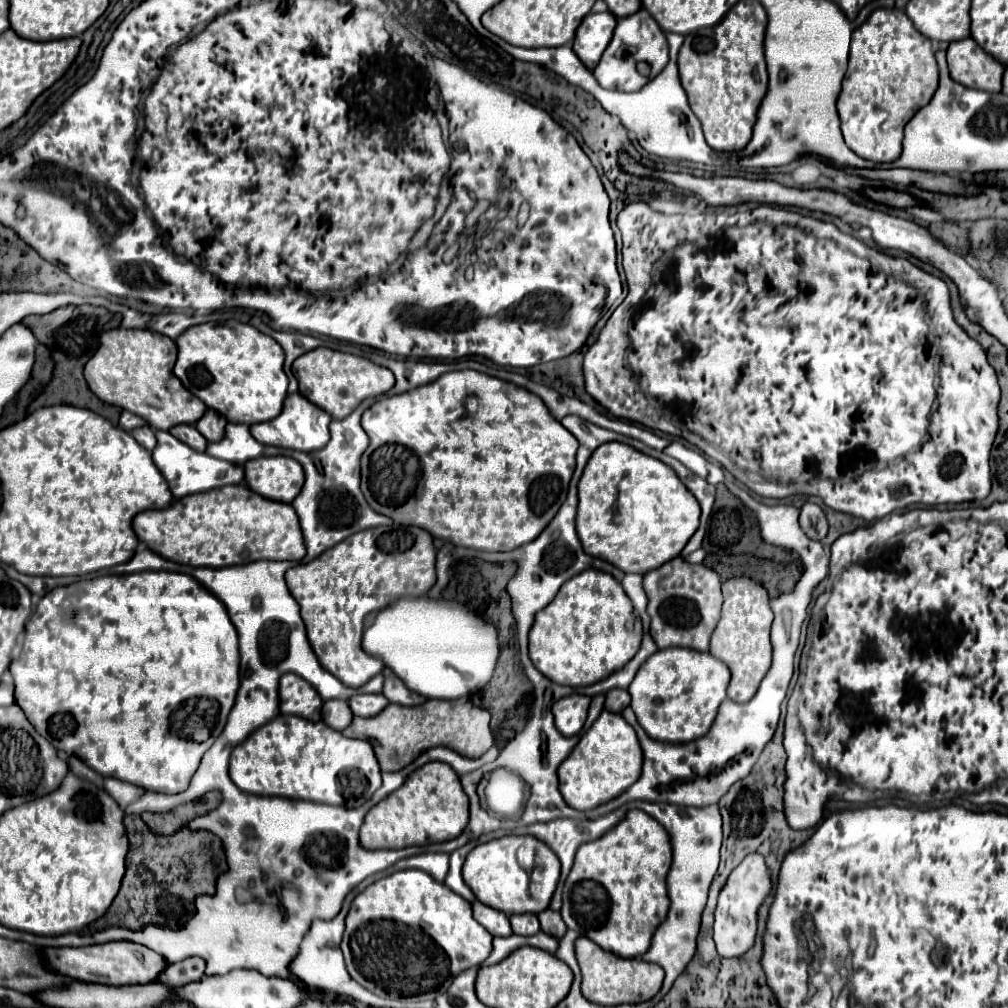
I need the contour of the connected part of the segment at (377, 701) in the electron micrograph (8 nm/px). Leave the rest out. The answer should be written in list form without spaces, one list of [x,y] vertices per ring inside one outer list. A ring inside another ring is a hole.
[[[357,693],[347,703],[349,703],[353,715],[357,715],[357,717],[371,717],[371,715],[377,715],[379,711],[383,711],[389,701],[381,693],[377,693],[377,695]]]

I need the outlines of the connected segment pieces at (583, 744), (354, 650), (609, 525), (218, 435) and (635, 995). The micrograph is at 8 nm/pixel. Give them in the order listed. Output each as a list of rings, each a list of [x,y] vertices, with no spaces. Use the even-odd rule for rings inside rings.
[[[603,709],[599,719],[581,737],[571,755],[559,765],[559,791],[573,809],[587,811],[615,799],[631,787],[641,775],[641,765],[643,753],[635,729],[619,713]]]
[[[391,525],[391,527],[375,527],[367,531],[359,531],[343,543],[337,543],[331,547],[331,551],[325,551],[319,555],[319,559],[313,559],[303,565],[295,565],[285,573],[287,587],[295,601],[301,607],[301,617],[307,627],[307,637],[309,643],[321,663],[323,669],[327,669],[331,675],[335,675],[341,683],[347,687],[361,687],[365,685],[371,677],[381,673],[383,663],[381,659],[369,655],[361,647],[361,635],[363,635],[363,617],[369,611],[379,611],[393,603],[399,597],[419,597],[425,595],[431,585],[435,583],[435,547],[433,547],[433,537],[419,529],[419,527],[401,527],[401,525]]]
[[[603,443],[603,447],[599,447],[599,451],[593,451],[591,459],[587,461],[581,481],[579,481],[579,507],[577,507],[577,535],[583,543],[585,553],[611,561],[615,567],[619,567],[623,573],[647,573],[651,569],[661,567],[663,563],[671,561],[673,557],[677,557],[681,553],[681,549],[687,545],[687,541],[691,539],[691,535],[697,531],[699,527],[699,503],[695,503],[695,495],[691,495],[687,491],[687,487],[683,487],[683,483],[679,483],[679,477],[675,475],[675,471],[671,471],[671,467],[667,467],[665,463],[661,463],[659,459],[653,459],[649,455],[643,455],[641,451],[635,451],[633,447],[625,445],[625,443]]]
[[[207,409],[205,415],[195,423],[197,431],[199,431],[207,441],[223,439],[223,435],[225,435],[225,425],[227,425],[227,419],[223,419],[223,415],[219,415],[219,413],[213,411],[213,409]]]
[[[579,937],[575,941],[575,955],[583,973],[581,991],[587,999],[599,1005],[621,1005],[621,1003],[639,1003],[651,999],[663,983],[663,969],[655,963],[647,963],[643,959],[623,959],[619,955],[611,955],[603,951],[597,943],[587,937]]]

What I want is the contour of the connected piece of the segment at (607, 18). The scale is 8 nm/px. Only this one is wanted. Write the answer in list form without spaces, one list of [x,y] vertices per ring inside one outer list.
[[[609,11],[589,13],[581,21],[581,27],[575,31],[573,51],[589,71],[593,71],[593,67],[601,59],[601,53],[609,45],[611,37],[613,37],[615,23],[617,23],[617,19]]]

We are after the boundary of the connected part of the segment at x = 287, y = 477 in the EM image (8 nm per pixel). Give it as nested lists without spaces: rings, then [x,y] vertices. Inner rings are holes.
[[[259,457],[245,463],[245,481],[249,487],[273,501],[291,503],[303,483],[303,467],[291,457]]]

